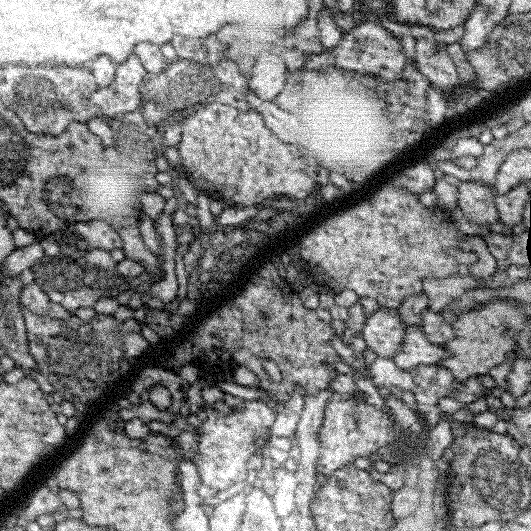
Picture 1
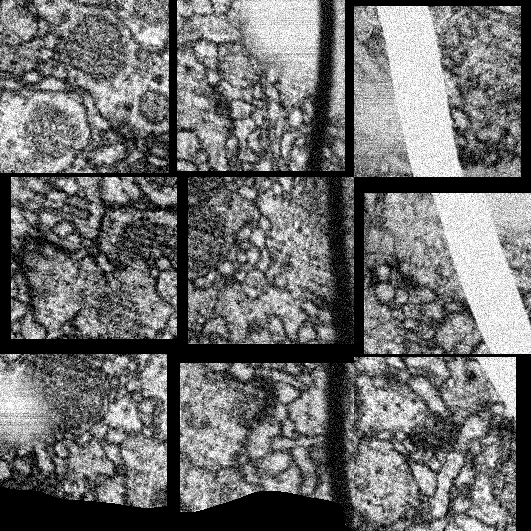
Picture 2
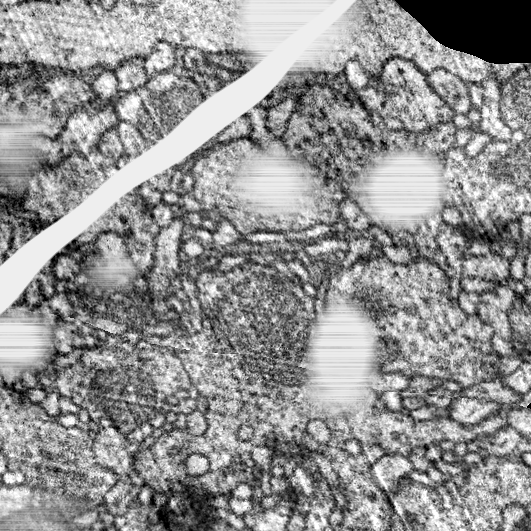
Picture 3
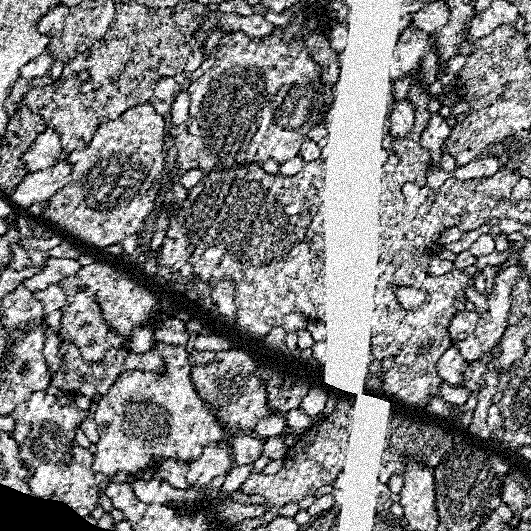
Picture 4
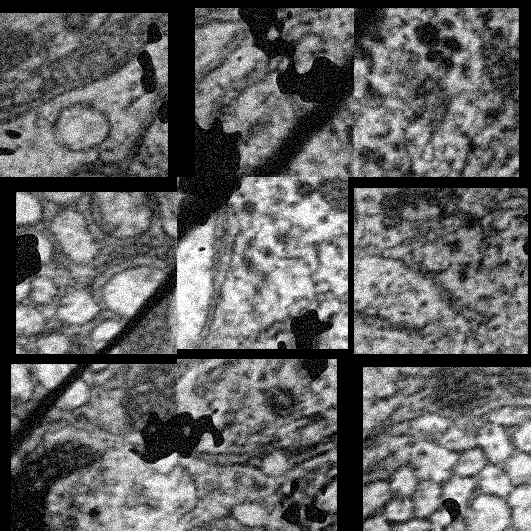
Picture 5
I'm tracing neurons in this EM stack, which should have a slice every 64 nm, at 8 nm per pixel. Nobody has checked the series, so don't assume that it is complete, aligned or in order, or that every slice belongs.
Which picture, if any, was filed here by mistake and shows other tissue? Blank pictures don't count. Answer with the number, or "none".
5

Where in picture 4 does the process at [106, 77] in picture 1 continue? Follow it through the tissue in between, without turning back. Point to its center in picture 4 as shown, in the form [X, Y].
[21, 260]

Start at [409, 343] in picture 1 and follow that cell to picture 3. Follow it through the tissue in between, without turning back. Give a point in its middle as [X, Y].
[507, 441]

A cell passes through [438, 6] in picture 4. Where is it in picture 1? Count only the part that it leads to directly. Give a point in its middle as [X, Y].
[441, 332]

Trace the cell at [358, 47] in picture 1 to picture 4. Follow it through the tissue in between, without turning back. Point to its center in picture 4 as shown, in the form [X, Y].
[72, 31]

